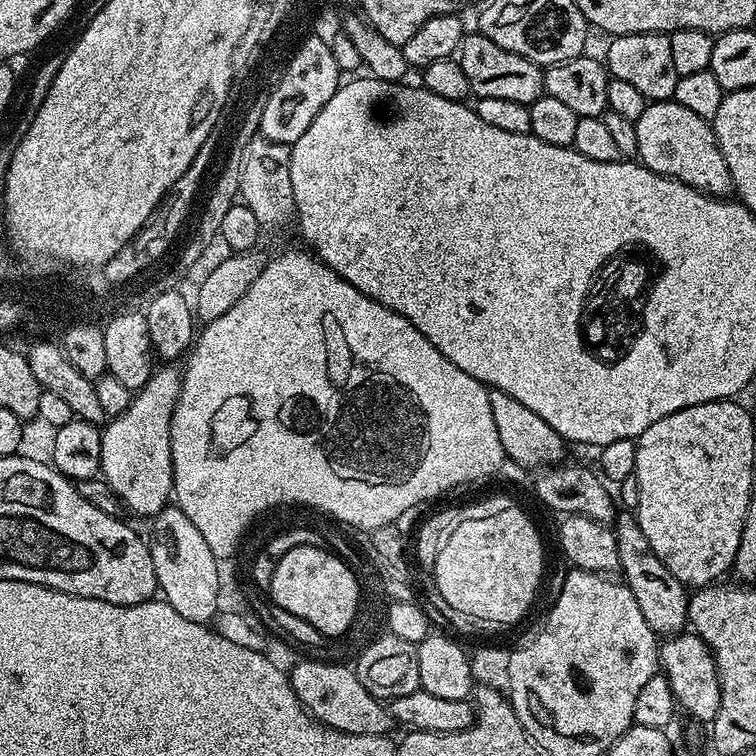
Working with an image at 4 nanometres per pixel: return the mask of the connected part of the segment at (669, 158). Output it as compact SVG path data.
M652 102L642 118L634 123L639 146L638 160L645 168L671 180L683 180L705 196L728 198L733 195L732 175L716 141L716 133L712 131L711 123L694 114L694 110L686 110L686 106L675 102Z

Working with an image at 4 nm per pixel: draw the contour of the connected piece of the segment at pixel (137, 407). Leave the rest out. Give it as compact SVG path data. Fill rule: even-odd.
M173 367L162 368L161 372L160 369L153 371L143 388L135 393L131 407L123 415L109 419L100 434L102 480L122 496L138 515L148 518L156 517L165 508L174 490L170 422L178 402L182 376L179 371L174 372Z

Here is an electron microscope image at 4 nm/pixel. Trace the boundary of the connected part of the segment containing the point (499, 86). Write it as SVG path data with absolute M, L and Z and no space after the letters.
M479 32L469 33L465 37L458 52L458 59L471 83L473 93L478 98L510 98L510 102L531 106L537 98L545 95L546 72L541 65L503 50Z

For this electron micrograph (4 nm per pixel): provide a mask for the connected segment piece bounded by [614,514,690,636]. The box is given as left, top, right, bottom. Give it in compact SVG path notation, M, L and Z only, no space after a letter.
M619 515L614 531L619 552L620 572L624 574L624 582L634 594L635 601L638 602L638 608L642 611L647 625L658 636L663 636L663 634L674 636L681 633L689 621L688 601L690 596L689 593L686 594L687 587L674 578L670 574L669 568L654 554L645 534L642 533L640 524L633 515Z

